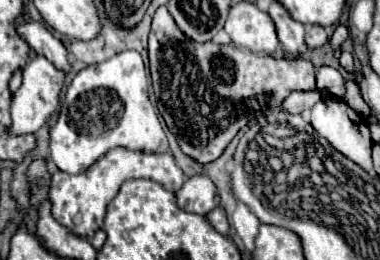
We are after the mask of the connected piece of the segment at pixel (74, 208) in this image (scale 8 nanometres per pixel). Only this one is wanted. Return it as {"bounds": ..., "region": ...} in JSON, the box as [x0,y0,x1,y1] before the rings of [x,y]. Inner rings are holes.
{"bounds":[49,147,183,237],"region":[[[117,147],[109,151],[103,159],[91,165],[85,173],[69,175],[59,169],[51,173],[49,201],[53,219],[71,229],[73,233],[81,233],[81,237],[93,237],[97,229],[103,227],[107,205],[119,193],[119,187],[129,179],[151,179],[163,185],[167,191],[177,191],[183,185],[183,171],[177,167],[171,153],[149,153],[149,151],[129,151],[125,147]]]}

